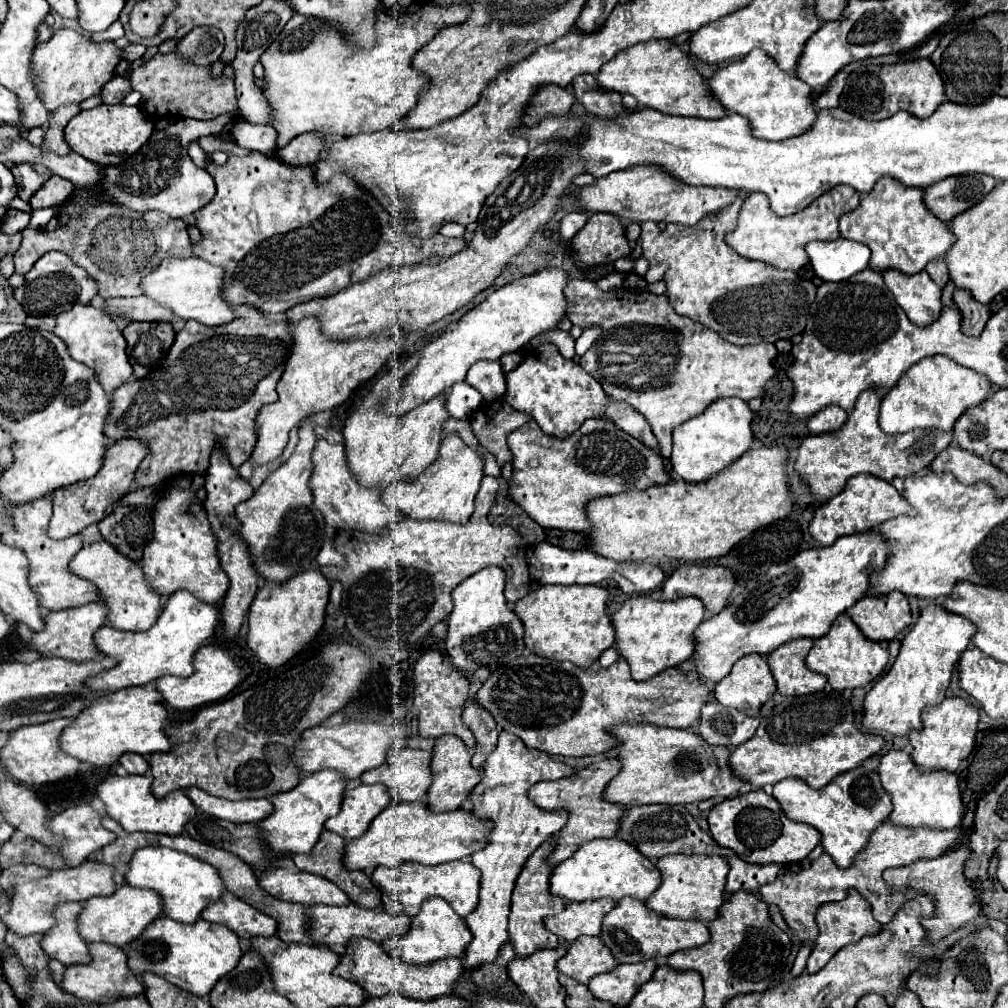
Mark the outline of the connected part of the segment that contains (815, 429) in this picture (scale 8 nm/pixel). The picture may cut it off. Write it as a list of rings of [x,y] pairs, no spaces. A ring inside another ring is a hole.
[[[828,407],[808,419],[808,429],[816,435],[832,433],[832,431],[838,431],[846,423],[846,419],[848,419],[848,413],[844,409]]]

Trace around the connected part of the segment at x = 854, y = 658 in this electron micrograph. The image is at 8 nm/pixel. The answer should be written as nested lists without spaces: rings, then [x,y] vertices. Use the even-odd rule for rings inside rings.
[[[846,613],[836,617],[826,637],[820,637],[814,641],[814,647],[810,649],[806,657],[806,667],[820,675],[826,675],[834,691],[858,689],[858,687],[868,685],[884,671],[886,663],[888,663],[888,649],[882,643],[868,641],[860,633],[860,629],[856,629],[856,623]]]

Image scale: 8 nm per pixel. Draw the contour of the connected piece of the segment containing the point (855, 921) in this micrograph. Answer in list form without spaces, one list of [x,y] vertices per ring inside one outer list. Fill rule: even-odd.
[[[850,889],[848,897],[842,899],[842,901],[836,901],[836,903],[824,903],[818,913],[816,913],[816,923],[820,927],[820,937],[816,939],[814,947],[812,947],[812,953],[808,957],[808,965],[806,965],[806,971],[808,973],[816,973],[820,971],[844,945],[848,943],[856,943],[860,941],[862,937],[866,935],[874,935],[880,931],[880,923],[872,917],[872,907],[870,903],[856,891],[856,889]]]

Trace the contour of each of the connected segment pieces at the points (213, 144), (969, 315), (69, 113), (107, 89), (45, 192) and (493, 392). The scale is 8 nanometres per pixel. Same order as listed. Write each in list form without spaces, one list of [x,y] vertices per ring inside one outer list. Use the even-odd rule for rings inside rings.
[[[200,137],[198,139],[198,143],[200,143],[200,147],[206,151],[206,153],[214,153],[214,151],[224,151],[224,153],[232,153],[232,155],[248,155],[248,153],[252,153],[252,151],[248,151],[248,149],[242,149],[242,147],[238,147],[238,145],[234,145],[234,143],[230,143],[230,141],[226,141],[224,137]]]
[[[956,289],[952,295],[960,315],[962,315],[962,333],[964,335],[974,335],[978,337],[986,325],[986,321],[990,319],[990,309],[984,307],[982,303],[974,301],[970,293],[966,293],[964,289]]]
[[[68,105],[68,107],[60,107],[56,113],[52,113],[52,119],[48,121],[42,149],[52,149],[52,153],[60,153],[60,155],[70,153],[70,147],[64,141],[64,127],[74,115],[78,115],[78,111],[80,111],[78,105]]]
[[[122,75],[114,77],[108,81],[108,85],[104,85],[104,89],[100,91],[100,97],[102,97],[102,103],[106,105],[116,105],[124,99],[124,95],[130,91],[130,81],[124,79]]]
[[[52,175],[48,179],[48,185],[40,189],[40,193],[34,193],[30,199],[32,209],[42,209],[42,207],[56,207],[60,201],[68,201],[68,193],[72,193],[72,183],[58,175]]]
[[[478,361],[466,373],[466,383],[482,393],[484,399],[496,401],[506,393],[506,377],[498,361]]]

